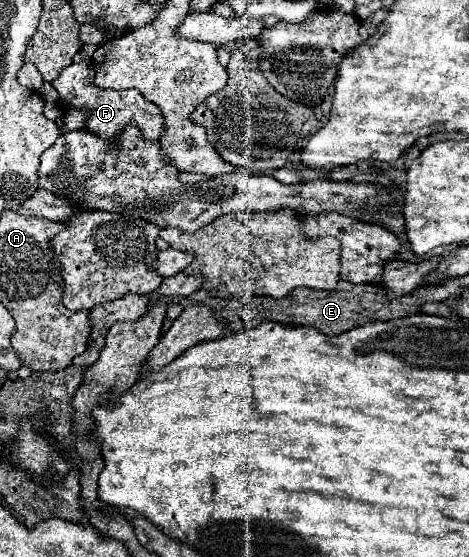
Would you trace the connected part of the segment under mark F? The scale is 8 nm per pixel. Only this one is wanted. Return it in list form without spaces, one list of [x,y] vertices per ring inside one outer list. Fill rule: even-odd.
[[[79,61],[73,63],[69,67],[65,67],[61,71],[61,75],[51,83],[57,93],[59,93],[59,107],[63,111],[63,115],[79,109],[85,113],[85,131],[97,135],[99,139],[109,141],[111,145],[121,141],[123,129],[129,123],[135,123],[135,127],[139,127],[143,139],[147,141],[157,141],[161,135],[161,127],[163,127],[163,115],[159,111],[159,107],[155,107],[151,101],[143,99],[143,95],[137,89],[125,89],[125,91],[103,91],[99,87],[95,87],[93,83],[95,79],[95,69],[89,61]]]

